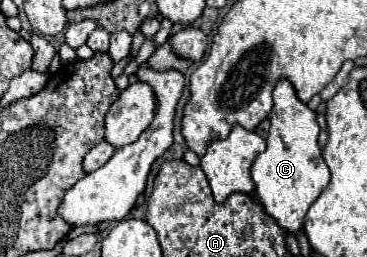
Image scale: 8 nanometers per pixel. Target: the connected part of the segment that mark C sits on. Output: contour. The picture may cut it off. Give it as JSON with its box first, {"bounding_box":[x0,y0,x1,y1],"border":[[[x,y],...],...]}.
{"bounding_box":[251,79,331,233],"border":[[[287,79],[277,81],[273,89],[273,101],[275,105],[269,113],[271,129],[267,137],[267,149],[253,161],[251,177],[265,211],[277,221],[279,227],[297,233],[303,227],[303,219],[311,203],[329,185],[331,173],[321,157],[321,147],[317,141],[321,131],[317,125],[317,113],[299,101],[293,85]]]}

